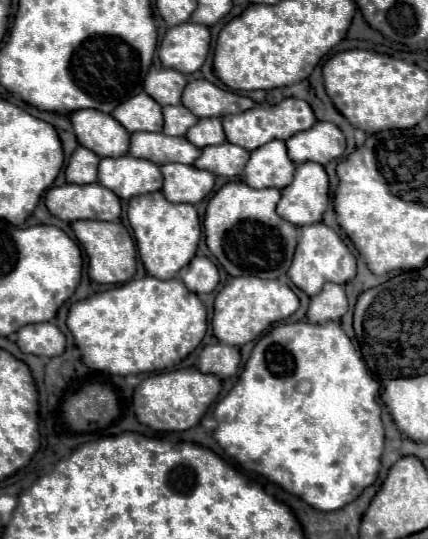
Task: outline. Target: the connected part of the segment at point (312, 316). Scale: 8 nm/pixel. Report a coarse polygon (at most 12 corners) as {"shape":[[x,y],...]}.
{"shape":[[329,283],[311,299],[307,323],[339,321],[347,313],[343,285]]}

